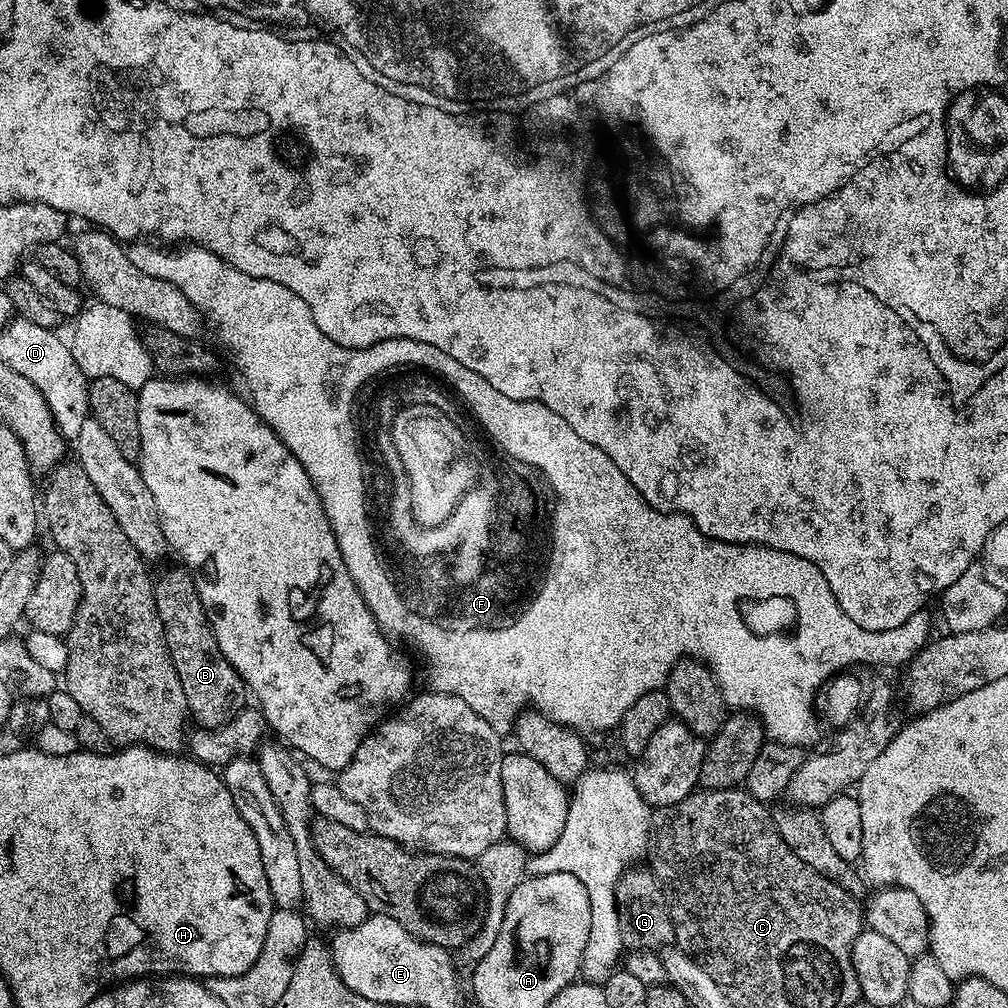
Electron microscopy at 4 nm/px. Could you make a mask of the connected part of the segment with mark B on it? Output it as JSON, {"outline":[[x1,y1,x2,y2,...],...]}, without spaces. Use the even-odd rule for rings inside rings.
{"outline":[[183,566,175,567,166,569,161,576,157,575,152,585,158,618,164,627,166,646,170,650,174,670,178,670,178,682,182,682,182,694,186,694,191,719,196,720,195,723,202,728,221,728,245,703,244,680,236,673,234,666,230,666,226,654,222,654,218,646,218,638,214,638,214,630,208,621,208,611,202,606,202,598,198,598,195,575]]}

